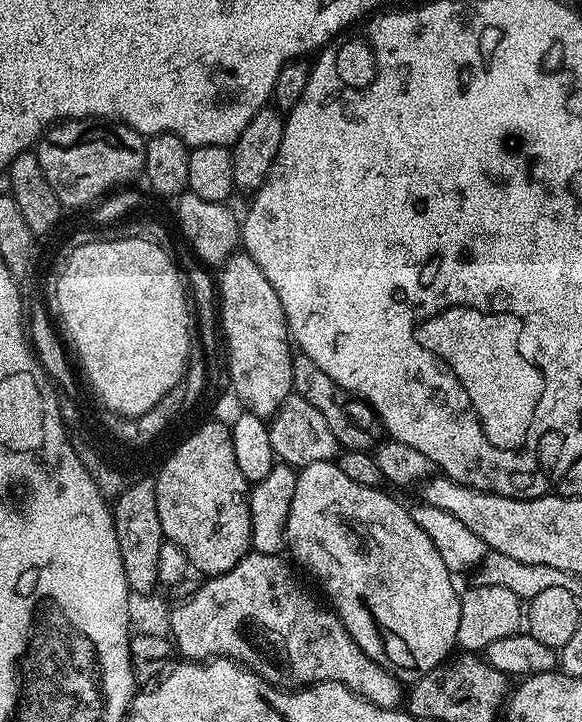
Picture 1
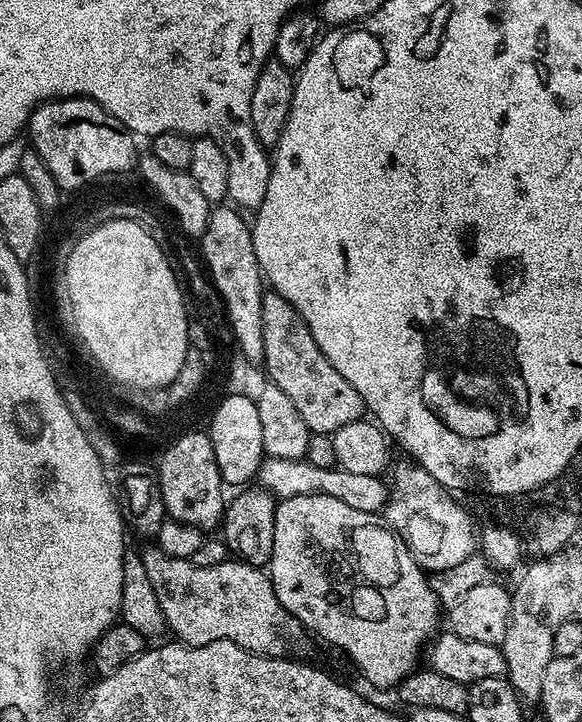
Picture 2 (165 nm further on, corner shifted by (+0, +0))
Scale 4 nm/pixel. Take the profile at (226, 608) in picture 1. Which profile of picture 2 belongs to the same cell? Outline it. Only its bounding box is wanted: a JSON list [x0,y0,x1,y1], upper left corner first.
[143,546,302,657]

